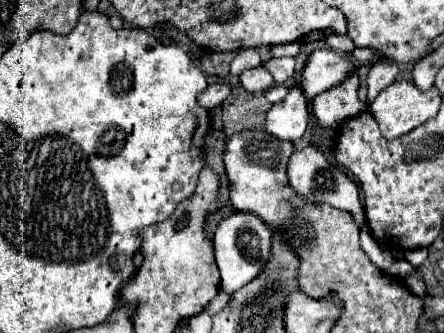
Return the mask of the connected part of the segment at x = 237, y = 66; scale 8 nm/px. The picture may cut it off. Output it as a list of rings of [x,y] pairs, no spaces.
[[[244,49],[232,61],[232,75],[240,75],[242,71],[252,69],[252,67],[258,67],[260,63],[262,61],[260,61],[260,55],[256,53],[256,49]]]

